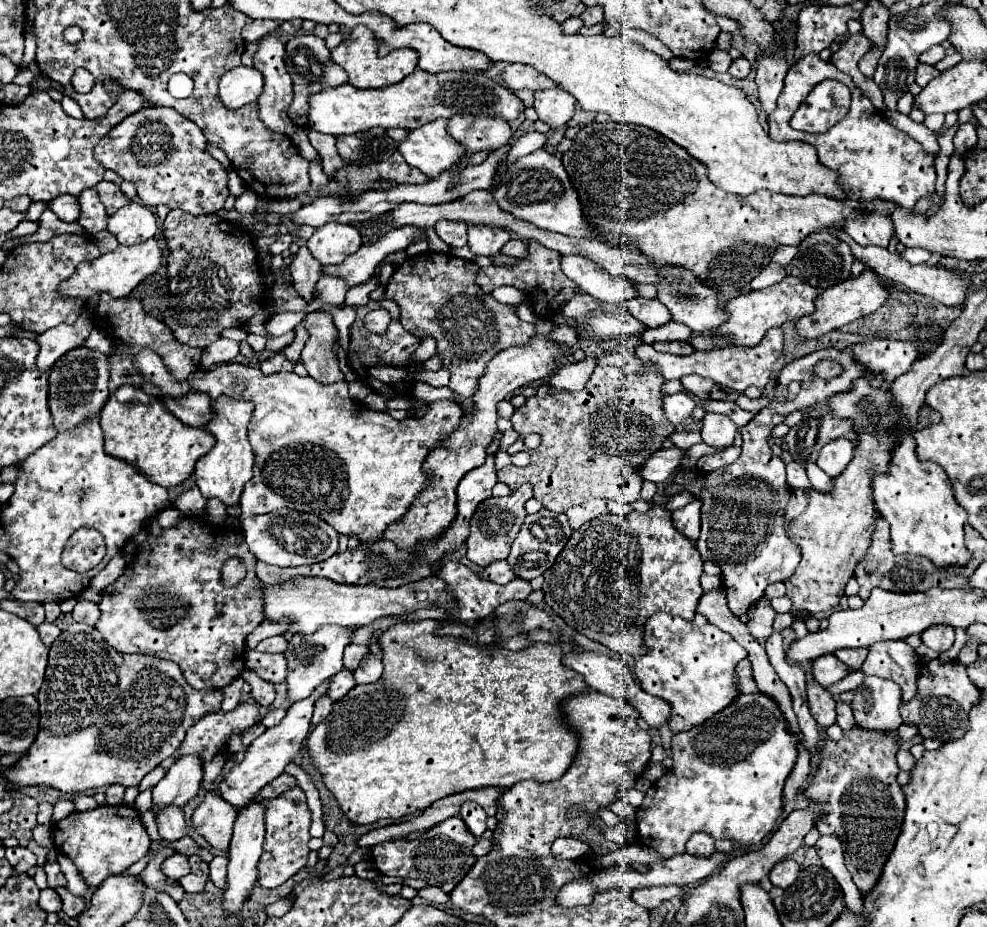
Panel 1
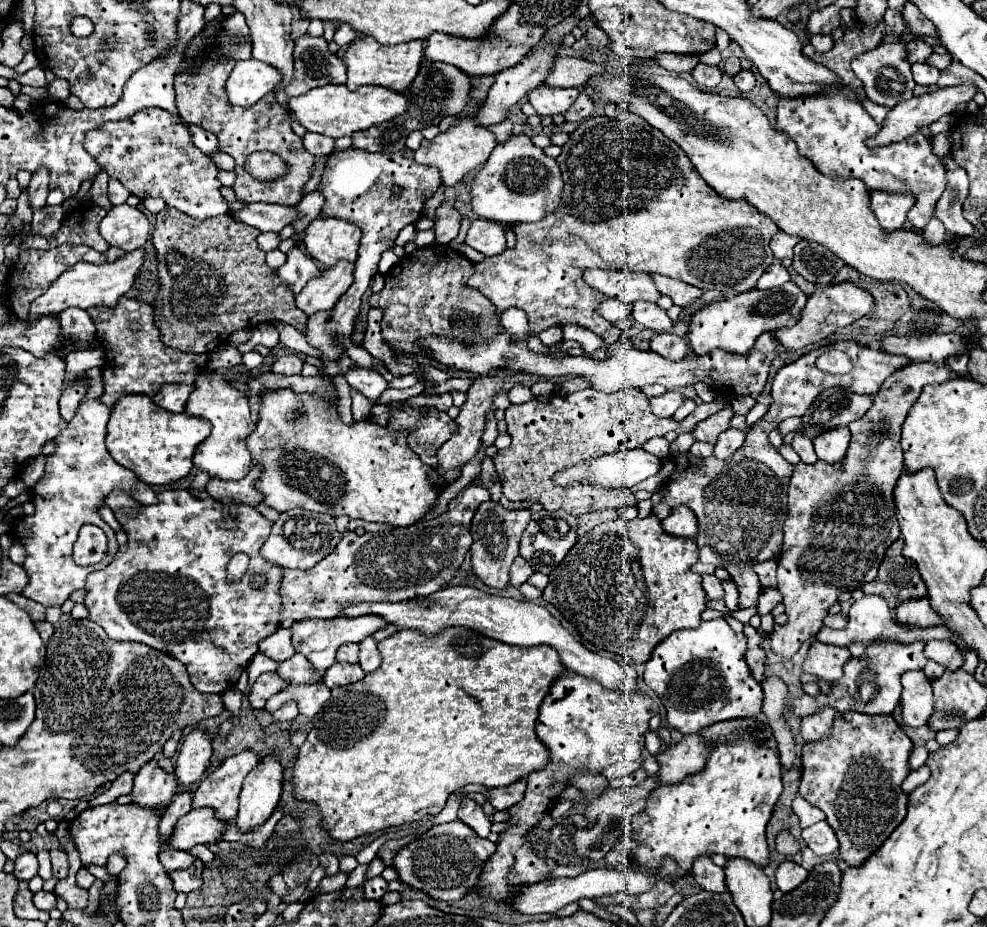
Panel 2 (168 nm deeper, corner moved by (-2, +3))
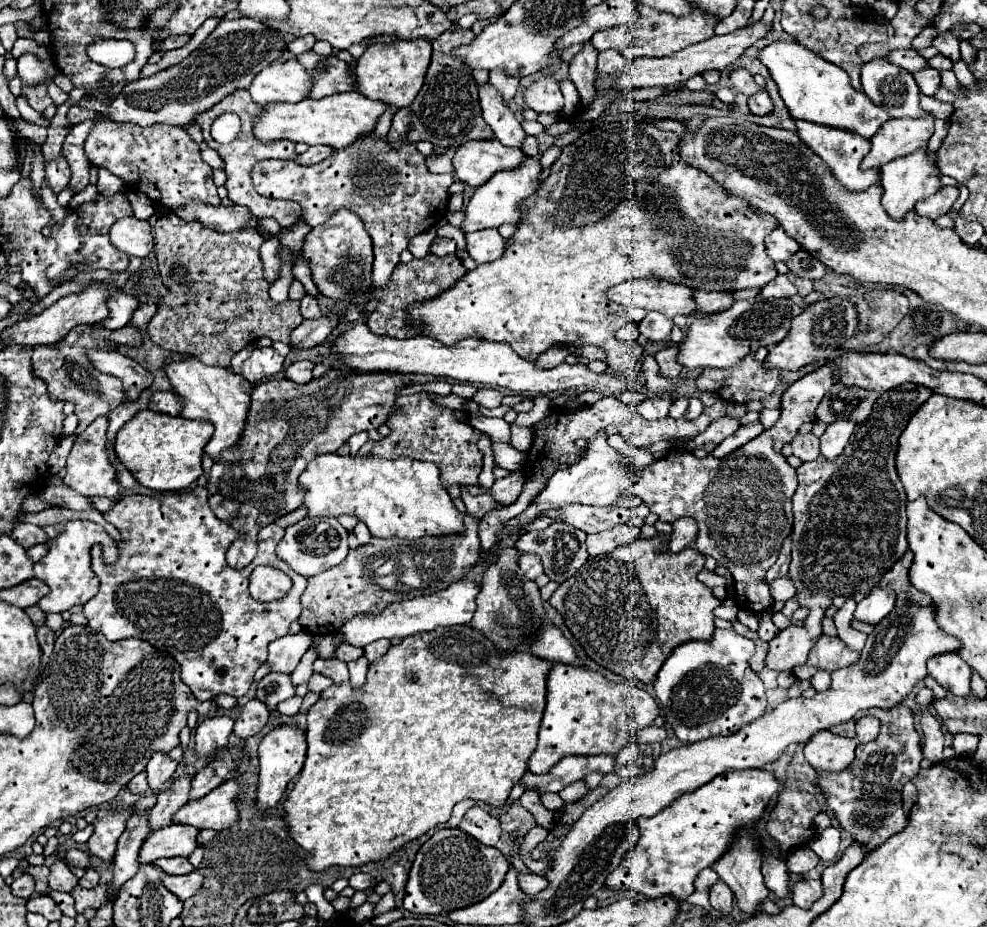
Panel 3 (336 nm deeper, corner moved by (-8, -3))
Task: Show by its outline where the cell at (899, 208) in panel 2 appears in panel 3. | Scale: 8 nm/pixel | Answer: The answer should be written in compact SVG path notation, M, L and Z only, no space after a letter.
M916 150L908 156L896 158L894 162L888 162L882 166L880 170L880 180L882 180L882 188L884 188L884 196L882 196L882 206L884 210L892 216L892 218L904 218L904 214L908 210L914 208L914 204L920 198L928 198L932 196L936 190L942 188L940 184L940 170L936 168L936 162L930 158L928 150Z

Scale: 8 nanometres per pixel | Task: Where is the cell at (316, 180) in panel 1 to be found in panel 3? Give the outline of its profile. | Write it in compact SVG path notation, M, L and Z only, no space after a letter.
M300 256L298 262L292 266L292 274L294 274L294 278L296 278L298 282L302 282L306 294L312 294L312 298L318 298L318 296L320 296L318 288L316 288L314 282L312 282L312 276L310 276L310 270L308 270L308 262L304 262L302 256Z

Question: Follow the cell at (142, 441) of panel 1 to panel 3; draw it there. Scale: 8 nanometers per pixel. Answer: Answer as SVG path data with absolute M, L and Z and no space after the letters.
M144 410L136 414L132 422L126 422L124 430L118 430L114 450L122 460L122 464L132 472L138 484L152 488L156 492L178 492L188 488L196 478L200 478L204 446L210 442L212 434L214 434L214 426L208 420L188 420L182 416L166 416L166 414L156 414L152 410Z

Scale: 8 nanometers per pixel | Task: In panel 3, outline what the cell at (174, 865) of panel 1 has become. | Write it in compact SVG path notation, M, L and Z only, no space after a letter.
M164 858L164 860L158 860L156 866L160 866L166 874L190 874L194 870L188 858Z

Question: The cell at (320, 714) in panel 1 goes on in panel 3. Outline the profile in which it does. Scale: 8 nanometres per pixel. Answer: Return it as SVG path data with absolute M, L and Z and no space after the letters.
M312 674L312 678L308 680L308 688L312 690L312 692L324 692L328 686L332 684L332 680L328 680L326 676L322 676L322 674Z

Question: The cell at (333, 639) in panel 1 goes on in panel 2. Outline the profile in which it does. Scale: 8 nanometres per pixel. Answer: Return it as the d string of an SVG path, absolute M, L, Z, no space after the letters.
M366 614L366 616L358 616L358 618L332 618L332 620L316 620L316 618L308 618L308 620L300 620L292 626L292 644L296 648L296 652L304 654L306 660L310 662L312 670L318 674L324 674L326 668L330 668L336 662L336 650L342 644L348 642L358 642L364 640L368 636L372 636L376 630L384 628L386 622L378 616Z

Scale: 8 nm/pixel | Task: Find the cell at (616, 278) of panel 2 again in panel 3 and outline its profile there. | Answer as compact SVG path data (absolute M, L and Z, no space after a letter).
M630 280L608 290L608 298L630 308L644 308L646 312L656 310L668 318L696 312L694 290L666 280Z

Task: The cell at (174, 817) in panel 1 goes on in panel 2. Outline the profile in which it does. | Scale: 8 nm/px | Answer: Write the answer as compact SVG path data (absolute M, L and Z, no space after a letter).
M152 760L150 764L144 764L134 778L132 802L142 804L148 810L164 812L170 806L176 792L178 786L174 784L174 776L166 774L156 764L156 760Z

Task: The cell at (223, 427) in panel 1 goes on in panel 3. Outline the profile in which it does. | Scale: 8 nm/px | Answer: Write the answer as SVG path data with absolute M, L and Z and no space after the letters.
M196 356L168 364L164 370L172 384L174 394L180 394L180 400L182 400L180 414L184 418L210 420L216 426L216 432L206 446L206 454L210 458L218 460L220 452L224 448L234 446L240 440L240 434L242 434L244 422L246 422L246 414L248 414L248 406L250 406L250 392L252 392L250 382L232 370L208 366L208 364L200 362Z

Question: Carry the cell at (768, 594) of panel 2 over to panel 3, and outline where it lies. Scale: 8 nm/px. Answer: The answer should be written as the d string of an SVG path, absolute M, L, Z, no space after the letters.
M788 576L774 578L774 580L770 582L770 590L772 590L772 596L774 596L776 602L786 602L786 600L790 600L790 598L796 594L794 582L792 582Z

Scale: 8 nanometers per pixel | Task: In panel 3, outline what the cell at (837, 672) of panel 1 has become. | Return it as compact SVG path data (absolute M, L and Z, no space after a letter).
M820 636L816 646L810 650L810 656L806 660L806 664L796 666L792 670L792 674L798 680L810 680L818 670L828 670L834 672L838 668L846 668L854 662L858 662L860 652L850 650L838 636L830 638L830 636Z

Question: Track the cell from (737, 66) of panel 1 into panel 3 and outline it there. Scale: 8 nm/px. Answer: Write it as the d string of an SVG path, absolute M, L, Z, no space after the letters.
M758 92L758 94L750 96L748 106L750 106L750 112L756 114L756 116L766 116L774 110L774 104L772 104L772 100L766 92Z

